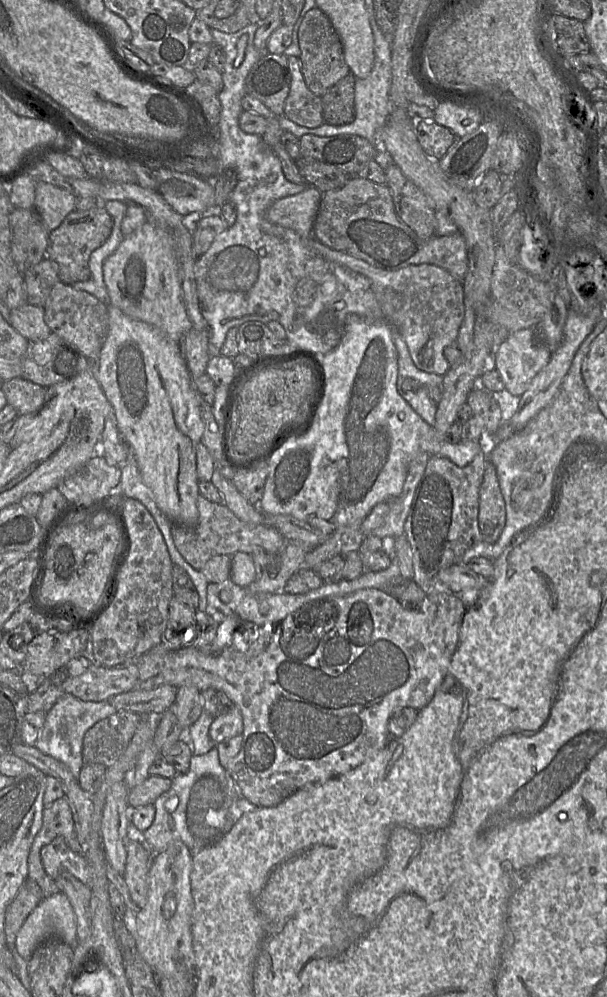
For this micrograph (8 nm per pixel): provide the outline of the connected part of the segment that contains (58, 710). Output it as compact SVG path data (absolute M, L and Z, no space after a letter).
M63 695L46 714L45 723L35 747L64 763L78 780L80 771L84 766L82 747L86 732L98 721L117 712L118 710L107 700L101 702L82 701L72 695Z

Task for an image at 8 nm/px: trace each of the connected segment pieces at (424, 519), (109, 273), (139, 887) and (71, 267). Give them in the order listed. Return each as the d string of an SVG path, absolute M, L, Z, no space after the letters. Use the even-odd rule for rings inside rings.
M484 450L462 467L443 456L429 457L404 525L412 552L413 580L426 594L447 590L439 584L439 574L454 564L462 563L465 552L482 541L478 513L484 469Z
M146 222L132 234L125 236L117 249L104 261L103 277L110 304L126 315L156 327L175 341L179 341L193 328L183 301L172 240L162 228Z
M131 840L128 841L126 849L127 859L123 878L133 902L138 908L143 908L148 899L148 873L153 856L143 845Z
M103 204L86 211L74 210L69 213L48 237L47 257L57 263L59 280L69 285L87 281L90 278L88 266L90 255L109 238L111 231L112 218Z

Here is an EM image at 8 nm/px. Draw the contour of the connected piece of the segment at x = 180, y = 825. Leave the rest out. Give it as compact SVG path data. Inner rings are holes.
M214 747L204 755L193 755L189 770L172 778L171 788L154 802L155 818L151 826L143 832L144 837L156 852L163 851L171 842L180 840L196 854L219 843L231 830L235 824L232 817L234 804L226 770Z

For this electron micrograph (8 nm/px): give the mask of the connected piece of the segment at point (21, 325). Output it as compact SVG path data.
M24 304L12 309L9 324L28 341L42 340L52 333L45 322L44 309L41 306Z

